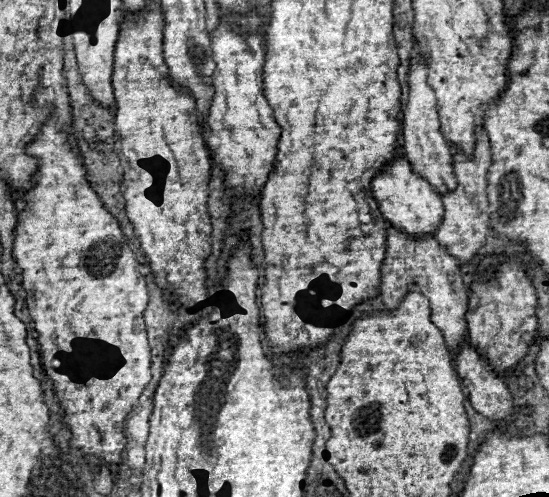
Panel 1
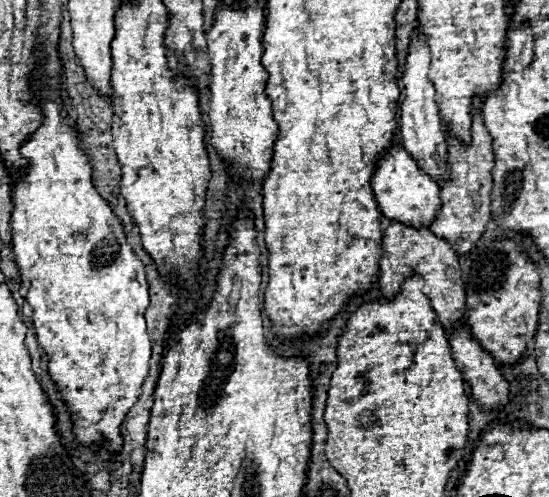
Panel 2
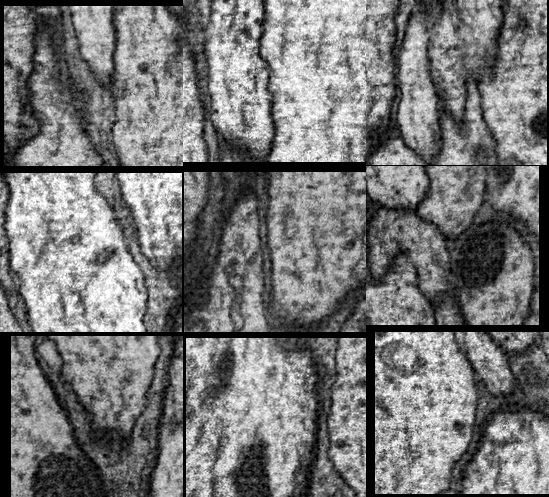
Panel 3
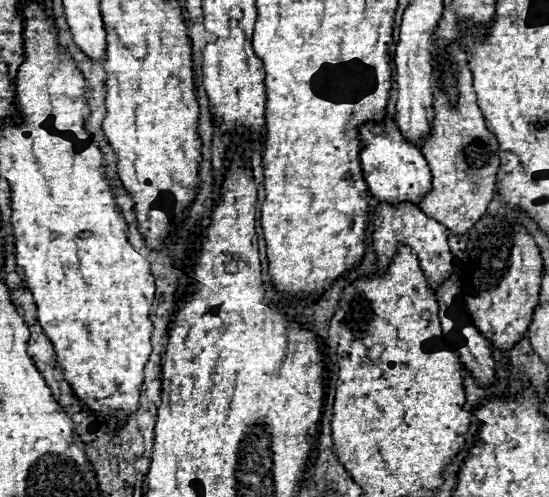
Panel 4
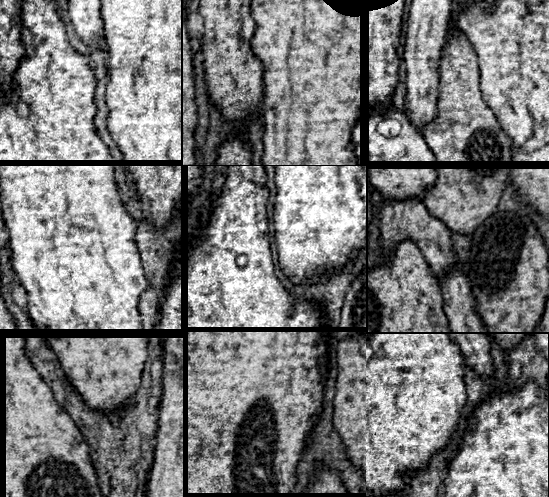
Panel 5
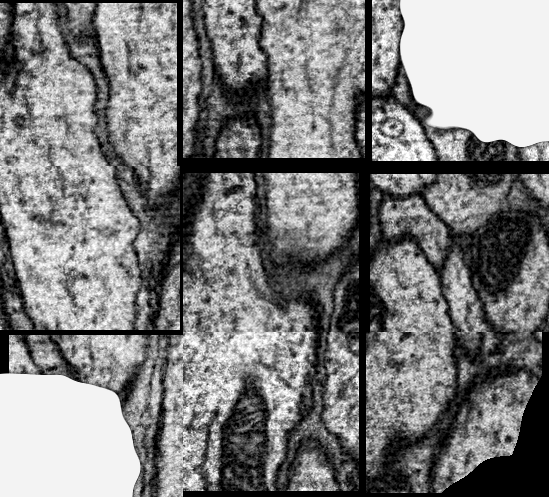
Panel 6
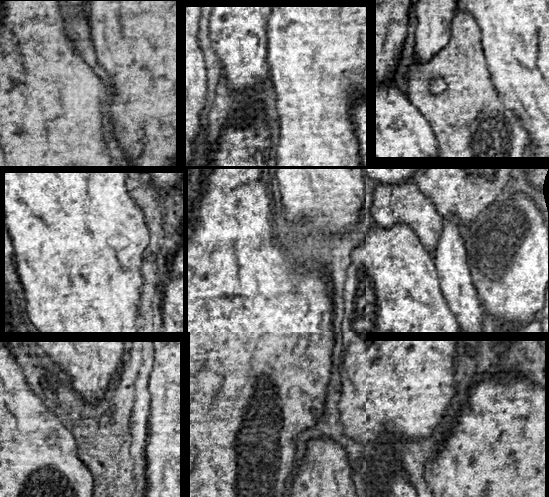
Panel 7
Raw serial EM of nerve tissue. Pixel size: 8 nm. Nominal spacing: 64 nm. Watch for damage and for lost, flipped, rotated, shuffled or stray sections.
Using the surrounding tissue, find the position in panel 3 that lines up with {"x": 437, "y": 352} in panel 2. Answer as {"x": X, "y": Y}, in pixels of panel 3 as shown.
{"x": 445, "y": 348}

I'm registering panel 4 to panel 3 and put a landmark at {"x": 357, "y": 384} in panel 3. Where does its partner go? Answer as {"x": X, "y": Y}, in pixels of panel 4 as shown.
{"x": 360, "y": 381}

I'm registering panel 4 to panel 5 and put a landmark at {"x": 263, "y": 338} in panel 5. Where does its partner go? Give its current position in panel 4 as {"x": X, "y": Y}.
{"x": 263, "y": 345}

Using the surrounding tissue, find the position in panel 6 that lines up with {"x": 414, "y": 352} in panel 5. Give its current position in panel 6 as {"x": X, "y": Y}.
{"x": 408, "y": 346}

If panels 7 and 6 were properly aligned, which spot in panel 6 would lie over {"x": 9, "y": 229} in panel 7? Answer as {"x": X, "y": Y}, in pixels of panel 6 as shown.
{"x": 1, "y": 220}

